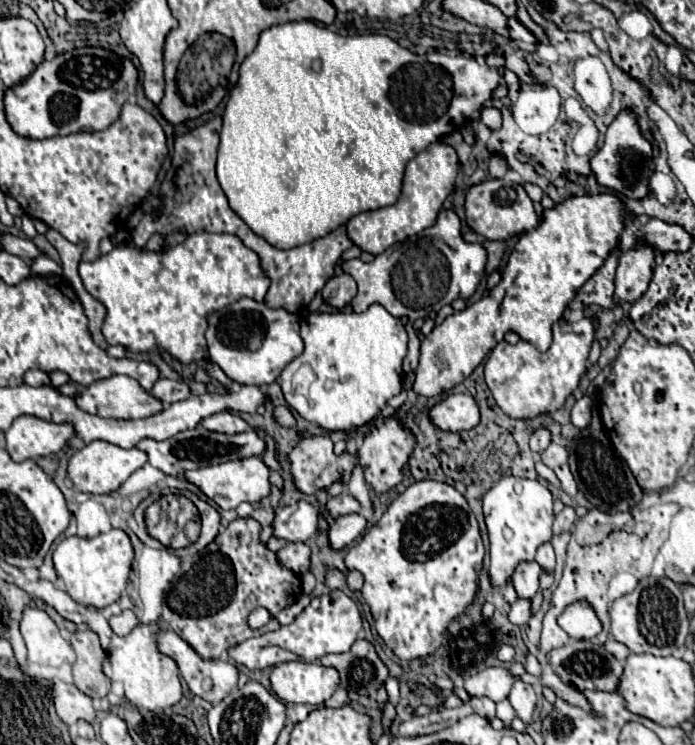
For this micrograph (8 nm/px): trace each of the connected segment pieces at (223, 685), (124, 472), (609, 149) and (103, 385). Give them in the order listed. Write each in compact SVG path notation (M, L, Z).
M160 629L158 631L158 637L156 637L156 643L158 643L158 651L168 655L170 659L176 661L178 669L180 669L180 675L184 677L184 681L188 683L190 691L210 703L220 703L234 687L236 687L236 681L238 681L238 669L234 665L230 665L226 659L218 659L218 661L204 661L200 659L194 649L190 649L190 645L186 641L182 641L172 629Z
M92 441L90 445L76 451L68 461L68 477L74 487L82 493L112 493L118 489L136 469L140 469L148 461L146 453L140 449L118 449L118 445L110 445L106 441Z
M620 113L614 119L614 123L606 131L604 147L598 149L590 165L592 165L592 171L596 173L598 183L618 191L620 195L642 199L650 191L650 177L654 173L652 145L640 133L638 123L634 121L634 113Z
M114 375L114 377L102 379L102 381L94 381L92 385L84 387L74 397L74 403L90 415L100 413L100 417L112 417L112 419L142 419L142 417L150 417L150 415L162 411L162 403L154 401L154 397L150 397L138 385L138 381L134 381L132 377L126 377L126 375Z

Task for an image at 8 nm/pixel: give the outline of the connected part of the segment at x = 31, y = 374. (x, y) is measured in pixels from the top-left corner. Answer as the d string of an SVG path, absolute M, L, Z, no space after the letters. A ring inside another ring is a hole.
M39 369L29 370L25 373L23 377L24 383L32 385L34 387L40 385L52 385L48 374L40 371Z

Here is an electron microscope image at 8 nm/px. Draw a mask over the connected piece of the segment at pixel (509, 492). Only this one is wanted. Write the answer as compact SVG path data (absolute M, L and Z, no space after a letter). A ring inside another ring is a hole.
M504 475L496 481L482 499L484 521L490 535L490 567L488 577L492 587L506 587L512 581L514 569L522 561L534 561L536 549L548 541L552 541L552 523L554 523L554 509L552 509L552 493L540 481L522 479Z

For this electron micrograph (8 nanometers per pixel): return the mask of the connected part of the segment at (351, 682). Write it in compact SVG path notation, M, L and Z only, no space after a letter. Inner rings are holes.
M358 639L348 653L322 657L320 663L324 667L334 667L340 673L340 685L360 697L374 697L390 677L388 667L366 639Z

